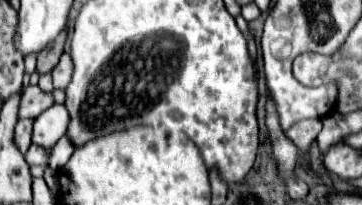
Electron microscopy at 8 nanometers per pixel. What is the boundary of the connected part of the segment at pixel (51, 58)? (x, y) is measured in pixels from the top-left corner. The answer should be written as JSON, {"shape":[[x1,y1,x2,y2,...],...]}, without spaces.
{"shape":[[66,30,58,36,58,40,54,40,54,44,50,48,46,48,46,52,40,52,38,54,38,60,36,60,36,72,40,76,48,74,54,70,54,66,58,64,62,52,64,52,64,42,66,42]]}

